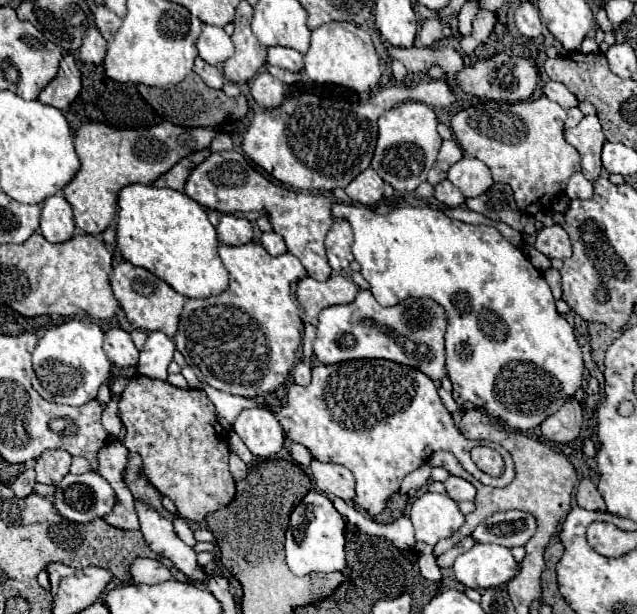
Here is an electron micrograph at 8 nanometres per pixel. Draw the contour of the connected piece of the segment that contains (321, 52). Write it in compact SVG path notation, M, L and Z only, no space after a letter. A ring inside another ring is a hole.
M331 21L313 29L311 47L305 53L305 73L315 83L333 83L359 93L369 91L381 79L381 65L371 33L347 21Z

